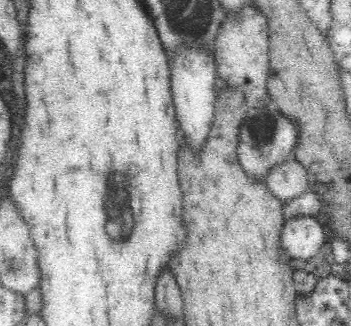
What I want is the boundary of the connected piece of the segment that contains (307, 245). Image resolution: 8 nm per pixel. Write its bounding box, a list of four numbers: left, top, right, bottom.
[281,215,324,260]

